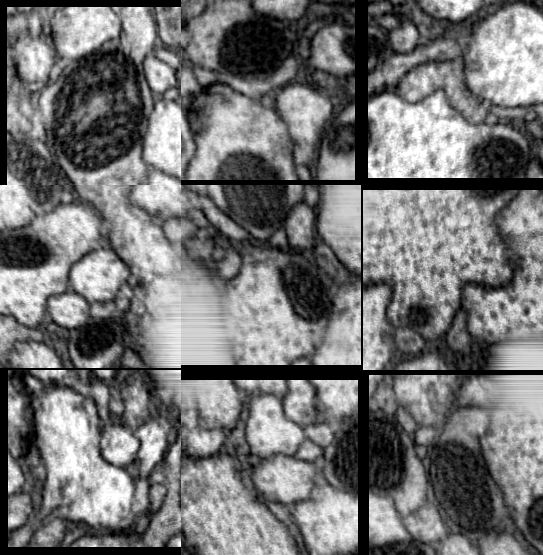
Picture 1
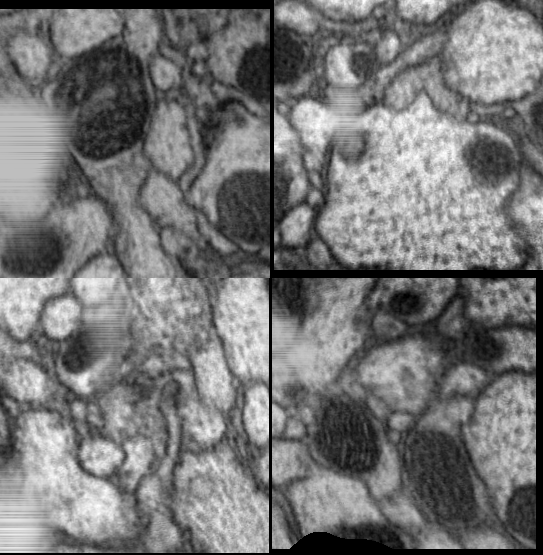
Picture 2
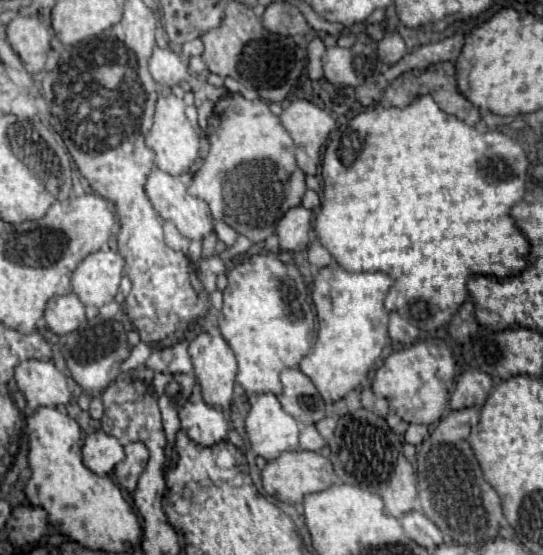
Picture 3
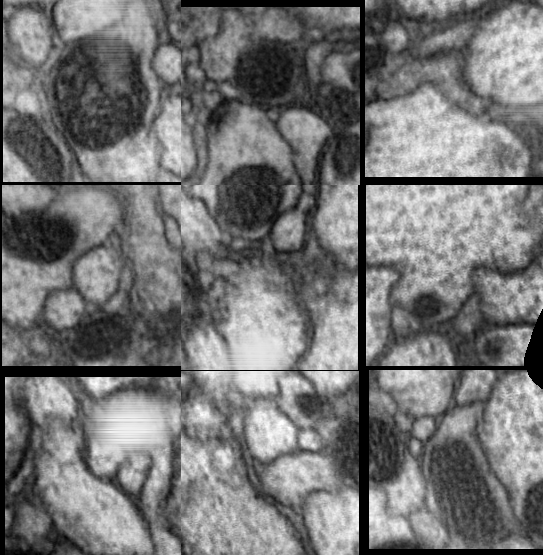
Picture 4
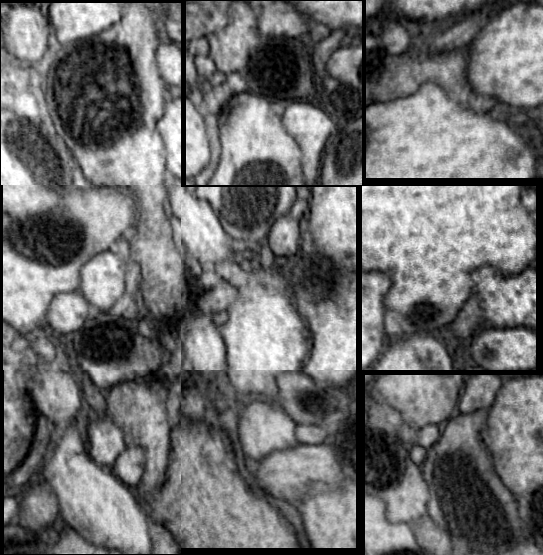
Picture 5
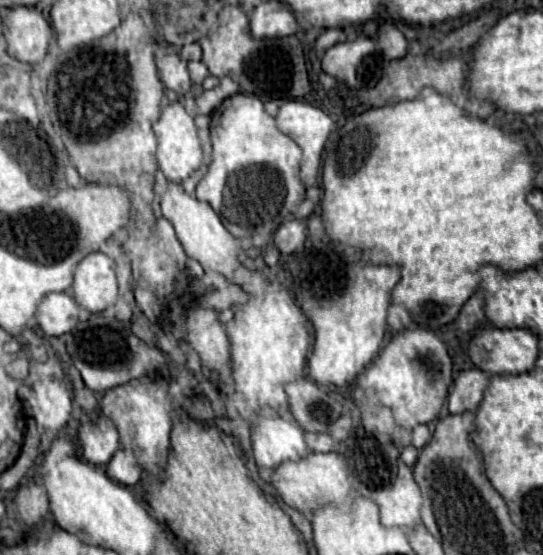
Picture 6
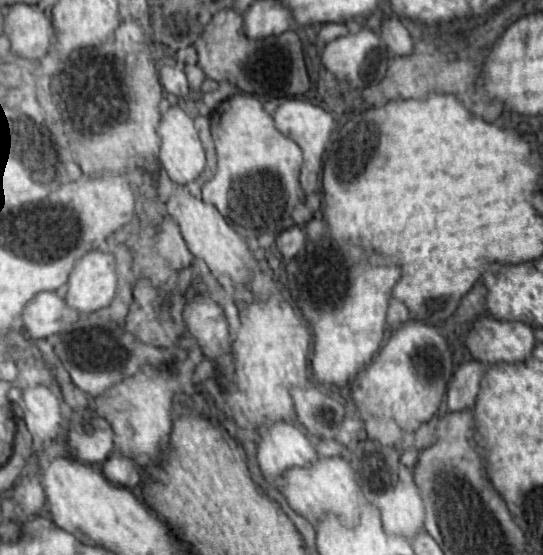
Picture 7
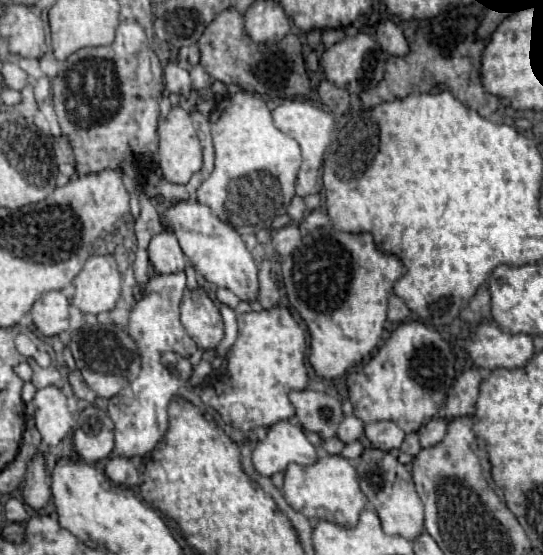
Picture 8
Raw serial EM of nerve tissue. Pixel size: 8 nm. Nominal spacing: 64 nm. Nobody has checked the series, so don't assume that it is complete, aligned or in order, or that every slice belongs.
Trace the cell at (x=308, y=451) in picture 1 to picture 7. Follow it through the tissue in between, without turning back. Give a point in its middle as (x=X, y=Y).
(x=329, y=450)

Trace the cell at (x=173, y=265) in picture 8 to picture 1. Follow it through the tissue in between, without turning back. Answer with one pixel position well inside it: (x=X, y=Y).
(x=179, y=231)

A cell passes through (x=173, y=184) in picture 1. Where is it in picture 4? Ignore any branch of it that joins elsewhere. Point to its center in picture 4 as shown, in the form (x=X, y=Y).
(x=190, y=220)

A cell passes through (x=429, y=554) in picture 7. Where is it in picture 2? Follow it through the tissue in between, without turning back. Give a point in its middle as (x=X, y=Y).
(x=400, y=511)

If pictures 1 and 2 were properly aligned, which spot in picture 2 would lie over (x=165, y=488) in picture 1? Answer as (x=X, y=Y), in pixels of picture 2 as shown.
(x=156, y=502)

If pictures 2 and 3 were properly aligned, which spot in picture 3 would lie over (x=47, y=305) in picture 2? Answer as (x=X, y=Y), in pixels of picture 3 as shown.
(x=52, y=304)

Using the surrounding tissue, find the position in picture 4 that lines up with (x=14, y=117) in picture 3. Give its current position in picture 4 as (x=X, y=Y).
(x=16, y=113)

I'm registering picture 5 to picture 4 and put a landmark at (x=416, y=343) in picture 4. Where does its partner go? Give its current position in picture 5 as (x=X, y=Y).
(x=411, y=350)

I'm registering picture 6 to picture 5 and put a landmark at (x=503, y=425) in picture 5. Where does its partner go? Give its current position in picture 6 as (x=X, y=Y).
(x=492, y=426)

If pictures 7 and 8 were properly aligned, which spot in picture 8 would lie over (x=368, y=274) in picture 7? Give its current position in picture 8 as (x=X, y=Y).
(x=369, y=271)

